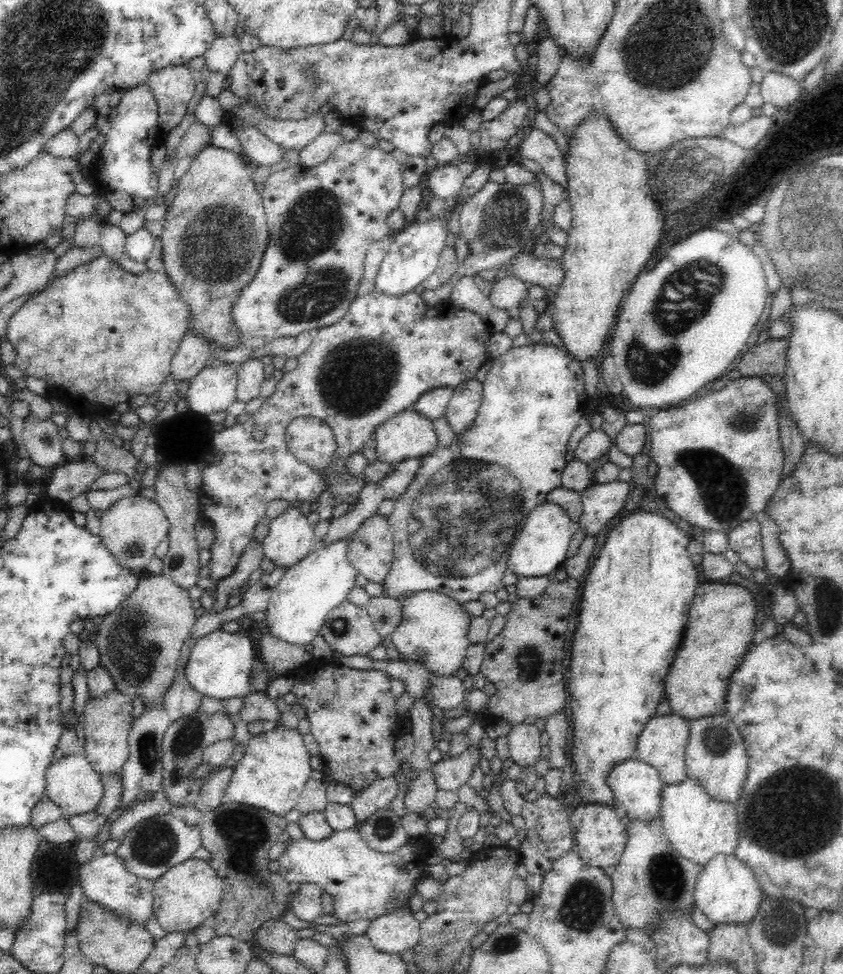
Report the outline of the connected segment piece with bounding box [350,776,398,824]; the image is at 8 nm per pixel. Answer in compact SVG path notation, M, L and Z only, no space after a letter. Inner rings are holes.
M394 776L386 779L378 778L368 788L362 788L350 802L357 824L366 822L364 818L376 810L387 808L396 794L398 794L398 781Z

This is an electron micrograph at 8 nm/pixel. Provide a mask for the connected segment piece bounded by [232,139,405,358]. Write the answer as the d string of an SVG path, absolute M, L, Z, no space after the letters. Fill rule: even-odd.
M343 139L342 144L340 144L324 162L312 168L296 164L270 174L265 182L265 188L263 192L261 192L269 229L268 246L266 246L266 250L264 250L262 264L260 264L260 268L258 268L254 280L252 280L246 288L242 288L240 296L236 298L236 302L234 302L234 306L232 306L232 319L236 321L238 331L240 331L240 337L242 337L242 344L240 344L240 346L250 347L255 350L250 358L258 358L266 355L282 355L287 358L298 358L312 344L315 330L330 326L330 324L336 324L338 320L344 318L350 304L352 304L353 300L356 298L360 280L362 280L362 276L364 276L364 260L369 246L391 235L387 218L392 210L398 209L400 198L402 198L405 190L402 185L403 170L404 167L395 159L392 153L384 152L381 148L376 146L366 147L357 140L348 141Z

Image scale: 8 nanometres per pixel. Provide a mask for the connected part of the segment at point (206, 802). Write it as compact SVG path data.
M224 767L215 773L212 773L202 786L196 785L192 782L187 795L183 798L181 807L194 806L205 813L206 811L218 808L226 801L226 790L230 784L234 769L232 767Z

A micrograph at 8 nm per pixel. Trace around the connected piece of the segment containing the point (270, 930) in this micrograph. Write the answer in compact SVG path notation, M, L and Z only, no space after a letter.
M282 919L268 920L258 928L252 942L272 955L290 956L301 940L298 933Z

